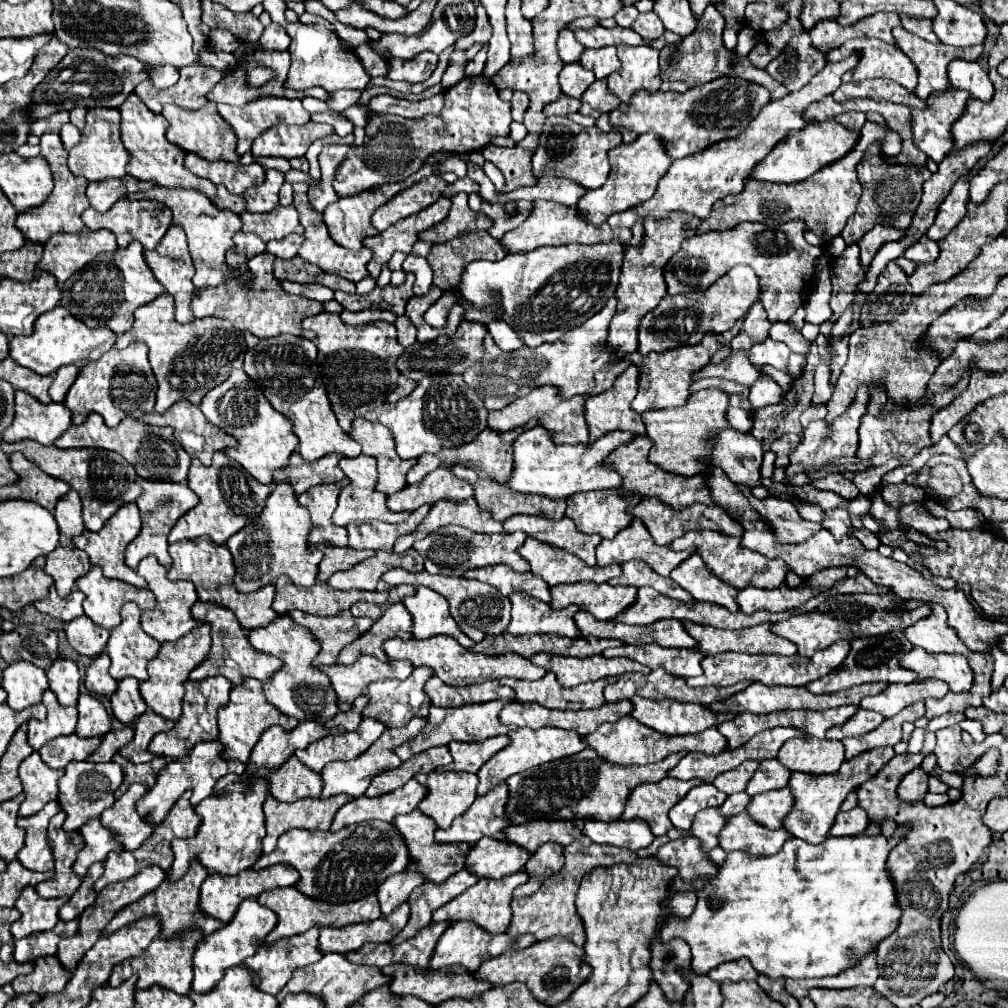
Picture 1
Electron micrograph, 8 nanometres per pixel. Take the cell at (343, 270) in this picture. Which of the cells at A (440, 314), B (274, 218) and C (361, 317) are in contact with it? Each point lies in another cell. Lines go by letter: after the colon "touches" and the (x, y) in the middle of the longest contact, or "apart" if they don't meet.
A: apart
B: touches (298, 218)
C: apart

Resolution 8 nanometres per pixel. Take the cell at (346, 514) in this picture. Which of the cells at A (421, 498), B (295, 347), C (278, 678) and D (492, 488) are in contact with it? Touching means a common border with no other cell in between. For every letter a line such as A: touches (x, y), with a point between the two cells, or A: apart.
A: touches (394, 511)
B: touches (352, 457)
C: apart
D: apart

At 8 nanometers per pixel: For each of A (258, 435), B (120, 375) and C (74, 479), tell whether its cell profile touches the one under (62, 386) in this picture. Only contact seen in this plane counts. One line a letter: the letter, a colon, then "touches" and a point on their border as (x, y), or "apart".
A: apart
B: touches (73, 383)
C: apart

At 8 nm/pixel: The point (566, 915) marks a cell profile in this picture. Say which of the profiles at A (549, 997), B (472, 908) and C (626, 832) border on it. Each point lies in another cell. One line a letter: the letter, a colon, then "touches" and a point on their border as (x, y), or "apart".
A: touches (564, 937)
B: touches (511, 914)
C: touches (615, 845)

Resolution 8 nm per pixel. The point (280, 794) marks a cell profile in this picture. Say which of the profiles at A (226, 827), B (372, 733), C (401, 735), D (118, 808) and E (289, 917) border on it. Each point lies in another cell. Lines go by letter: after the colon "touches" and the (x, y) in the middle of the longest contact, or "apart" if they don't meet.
A: touches (267, 782)
B: touches (305, 765)
C: touches (323, 784)
D: apart
E: apart

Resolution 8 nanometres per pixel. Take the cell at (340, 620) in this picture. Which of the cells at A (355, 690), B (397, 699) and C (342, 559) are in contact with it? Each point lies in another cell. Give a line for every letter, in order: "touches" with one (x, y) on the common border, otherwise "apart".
A: touches (327, 664)
B: apart
C: apart

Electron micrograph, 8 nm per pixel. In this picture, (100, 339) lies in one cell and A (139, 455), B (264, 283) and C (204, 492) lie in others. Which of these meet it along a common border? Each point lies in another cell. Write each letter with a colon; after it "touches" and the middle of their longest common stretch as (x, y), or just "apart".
A: apart
B: apart
C: apart

